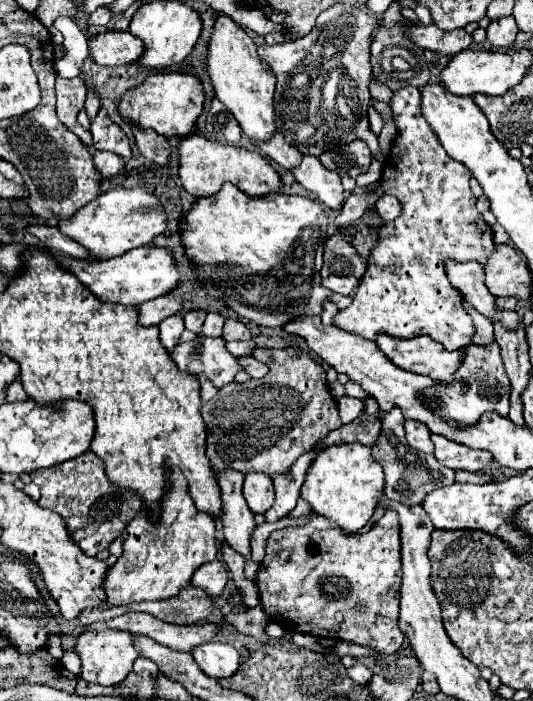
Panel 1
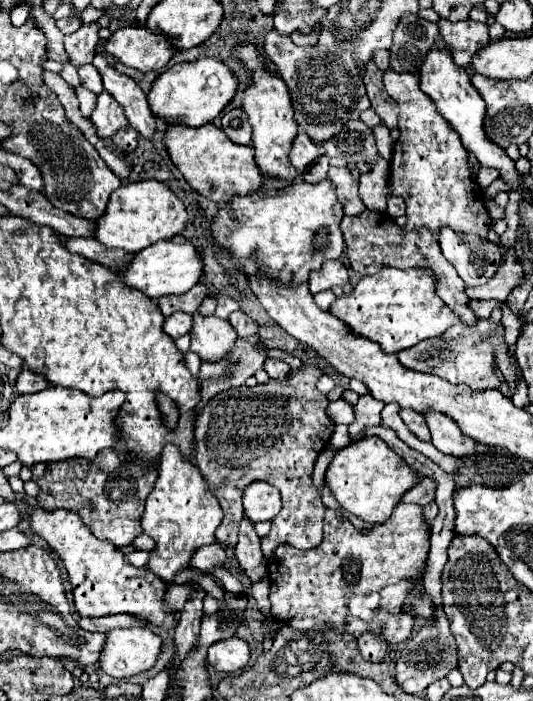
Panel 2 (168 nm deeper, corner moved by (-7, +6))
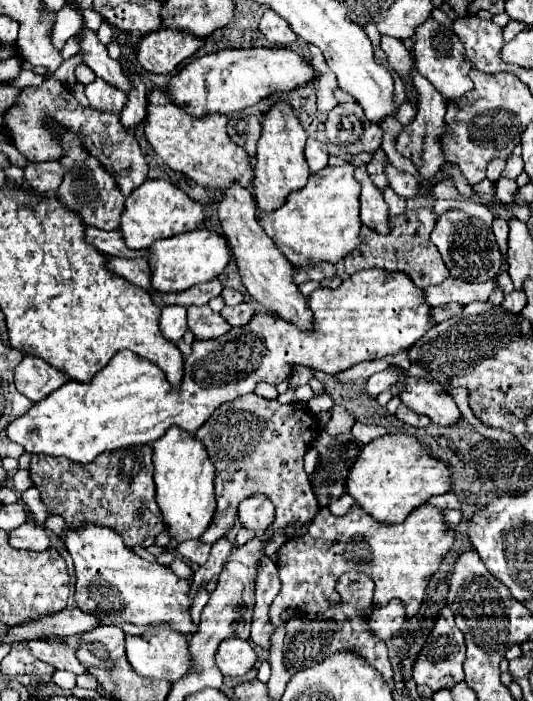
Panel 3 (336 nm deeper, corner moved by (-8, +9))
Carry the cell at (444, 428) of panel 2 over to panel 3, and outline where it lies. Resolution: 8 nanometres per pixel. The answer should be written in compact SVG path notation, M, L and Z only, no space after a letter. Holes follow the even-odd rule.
M408 378L406 388L398 392L398 396L404 406L412 408L418 414L426 414L440 428L458 426L462 422L462 414L456 402L436 382Z

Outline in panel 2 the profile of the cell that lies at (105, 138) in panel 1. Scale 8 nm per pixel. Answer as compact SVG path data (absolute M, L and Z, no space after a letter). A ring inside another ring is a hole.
M107 91L97 95L97 105L89 119L97 125L97 133L103 139L113 137L117 129L121 129L123 125L129 125L123 113L123 107Z

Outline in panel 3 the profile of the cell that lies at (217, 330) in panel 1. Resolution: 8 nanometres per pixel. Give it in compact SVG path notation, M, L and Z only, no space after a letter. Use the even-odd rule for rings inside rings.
M224 288L224 290L222 290L222 298L224 298L226 306L236 306L236 304L240 304L240 302L244 300L242 292L238 292L238 290L234 290L234 288Z

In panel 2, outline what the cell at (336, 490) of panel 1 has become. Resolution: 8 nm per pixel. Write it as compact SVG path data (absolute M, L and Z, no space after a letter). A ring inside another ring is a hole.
M365 437L357 443L351 443L349 447L339 449L325 473L325 481L345 511L357 515L365 523L381 525L391 517L403 495L415 487L417 471L413 471L379 437Z

